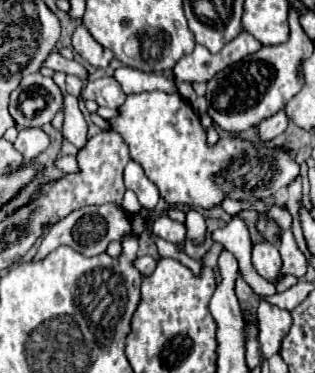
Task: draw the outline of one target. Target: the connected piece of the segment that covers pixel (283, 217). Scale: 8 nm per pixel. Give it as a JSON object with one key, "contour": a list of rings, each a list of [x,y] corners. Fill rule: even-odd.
{"contour":[[[272,206],[268,214],[270,214],[270,218],[274,218],[274,220],[280,224],[280,236],[286,228],[290,228],[290,224],[292,224],[292,216],[290,216],[288,210],[282,210],[282,208],[278,208],[278,206]]]}

